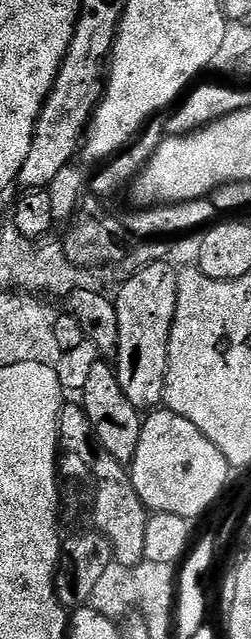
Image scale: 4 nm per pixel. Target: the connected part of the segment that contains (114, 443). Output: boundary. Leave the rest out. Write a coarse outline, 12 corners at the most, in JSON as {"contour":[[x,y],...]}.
{"contour":[[110,361],[83,378],[81,405],[94,441],[129,464],[144,415]]}

